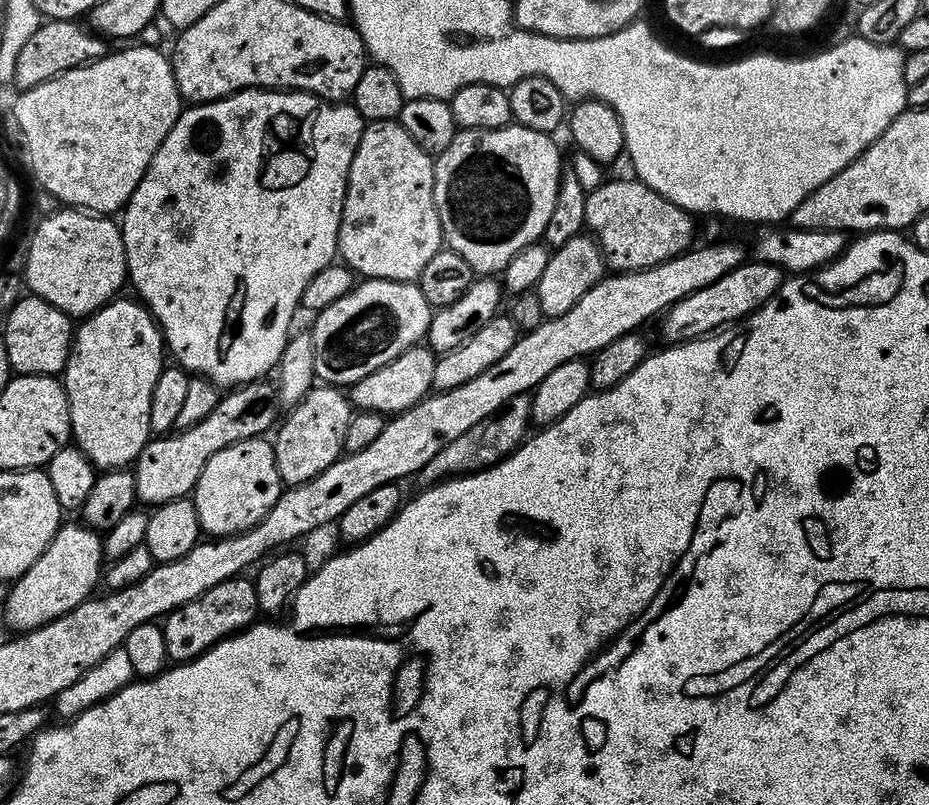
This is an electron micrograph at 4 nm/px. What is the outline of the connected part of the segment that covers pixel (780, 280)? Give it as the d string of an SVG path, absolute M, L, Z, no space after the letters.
M749 259L739 264L730 274L722 274L718 282L710 282L710 286L702 286L702 290L694 290L684 300L672 305L663 313L659 321L660 332L669 345L683 344L685 340L695 340L698 336L709 335L725 326L731 326L745 316L751 316L757 308L762 307L774 293L784 285L786 273L784 269Z

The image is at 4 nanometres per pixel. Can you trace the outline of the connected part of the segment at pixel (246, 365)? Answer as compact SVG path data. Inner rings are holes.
M245 88L243 92L235 92L233 96L227 96L225 100L211 100L209 104L193 104L185 107L180 113L180 117L174 122L174 126L170 130L170 134L166 134L166 138L162 142L162 146L158 146L158 150L154 154L154 158L150 162L150 166L146 170L144 180L138 182L138 186L134 190L134 194L128 199L127 204L122 209L122 231L124 234L124 249L126 250L126 262L128 263L128 280L130 284L136 287L135 295L139 297L145 308L152 317L155 318L160 332L164 335L164 343L167 351L170 353L177 365L183 368L189 374L202 376L224 390L231 390L242 384L251 384L259 381L268 371L275 369L280 363L280 355L286 346L288 337L293 331L292 319L295 318L296 312L300 308L300 299L302 298L302 290L306 290L306 285L310 283L310 278L314 278L314 274L318 274L318 270L322 270L328 264L333 263L337 259L338 249L338 230L340 229L340 215L342 214L342 206L344 205L344 195L348 189L348 171L350 170L350 162L354 158L354 150L358 150L358 142L362 138L366 127L366 122L358 114L358 110L350 102L333 102L323 100L321 96L315 96L313 92L297 92L295 90L273 90L271 88Z

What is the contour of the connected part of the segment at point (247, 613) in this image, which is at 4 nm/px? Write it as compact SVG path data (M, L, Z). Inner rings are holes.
M239 575L232 580L218 582L218 586L210 586L206 594L178 606L163 617L162 627L169 661L183 662L198 658L207 648L212 648L228 636L243 632L257 619L256 585L251 579L244 579L243 575Z

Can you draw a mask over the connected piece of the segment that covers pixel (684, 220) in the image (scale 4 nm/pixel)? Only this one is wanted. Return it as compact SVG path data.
M605 179L604 183L599 184L593 192L589 192L588 197L586 198L586 218L584 219L584 227L590 233L592 239L599 244L600 255L603 256L605 265L616 272L634 272L638 268L649 268L655 264L662 263L663 260L668 260L672 256L687 252L689 248L693 247L694 240L692 240L692 235L696 232L695 226L692 225L692 220L694 220L693 213L687 212L686 209L678 207L674 202L670 202L665 196L658 194L650 186L646 186L640 179L631 179L632 180Z

